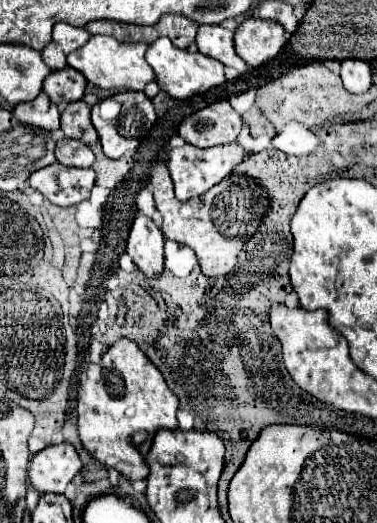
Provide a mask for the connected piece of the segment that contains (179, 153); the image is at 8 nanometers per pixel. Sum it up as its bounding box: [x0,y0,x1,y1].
[168,142,248,202]

